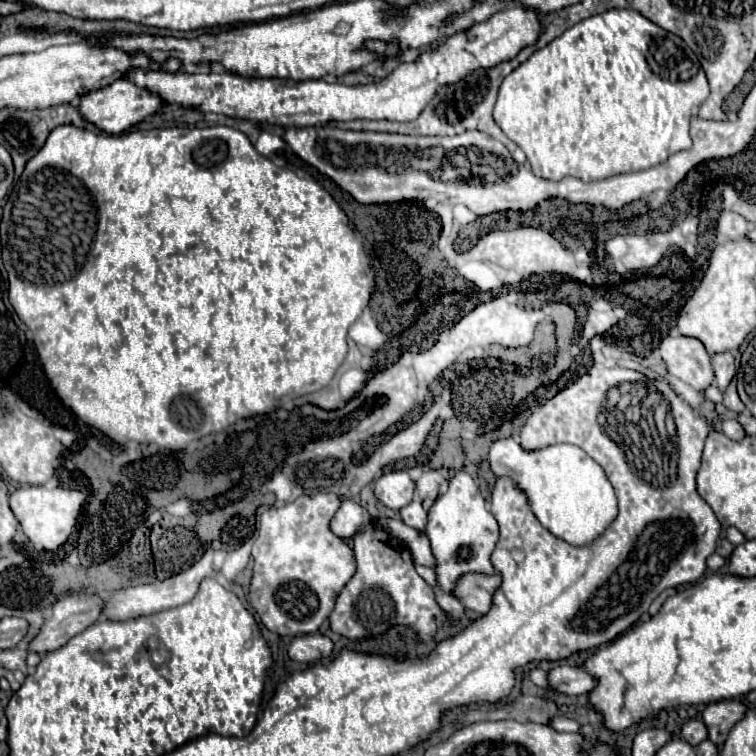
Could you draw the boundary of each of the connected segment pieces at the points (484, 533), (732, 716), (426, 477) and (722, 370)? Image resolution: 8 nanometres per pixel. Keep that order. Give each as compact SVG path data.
M458 471L450 479L448 491L434 501L434 505L428 509L428 523L424 531L430 539L432 555L436 559L436 583L438 587L452 595L460 577L468 573L482 573L482 575L494 575L496 569L490 561L490 555L498 543L498 523L494 515L486 509L486 501L476 485L476 481L464 473Z
M718 701L712 703L704 709L702 719L708 727L708 739L720 747L726 737L728 731L746 715L746 703L742 701Z
M428 469L422 473L422 477L416 479L416 493L420 495L420 499L436 499L438 487L442 481L444 481L444 477L438 471Z
M730 353L714 355L712 357L712 367L714 367L714 375L716 375L716 385L724 393L728 383L734 377L734 357Z

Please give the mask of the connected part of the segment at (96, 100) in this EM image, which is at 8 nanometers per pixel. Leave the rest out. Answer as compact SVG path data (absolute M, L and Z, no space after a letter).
M118 79L100 91L92 91L88 95L82 95L82 103L80 103L80 111L82 111L84 119L94 123L98 129L112 133L112 135L120 135L120 133L128 131L130 127L138 125L146 117L160 113L164 107L166 107L166 101L158 93L152 93L148 89L138 87L130 79Z

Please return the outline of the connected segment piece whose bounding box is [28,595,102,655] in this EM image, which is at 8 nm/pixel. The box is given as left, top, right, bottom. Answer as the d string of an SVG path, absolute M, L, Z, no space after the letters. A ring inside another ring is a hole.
M70 595L60 599L52 607L50 619L44 621L38 635L28 643L28 649L38 655L46 655L50 651L60 649L62 645L66 645L70 637L82 633L82 629L90 627L102 617L100 607L102 607L100 595L80 599Z

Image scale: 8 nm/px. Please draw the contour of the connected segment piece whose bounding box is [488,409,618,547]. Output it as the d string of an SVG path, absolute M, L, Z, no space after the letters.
M531 410L520 412L492 431L488 462L496 477L508 477L526 495L530 511L554 537L584 547L596 541L618 517L618 499L606 471L578 445L556 443L544 449L526 451L520 445L520 431Z

